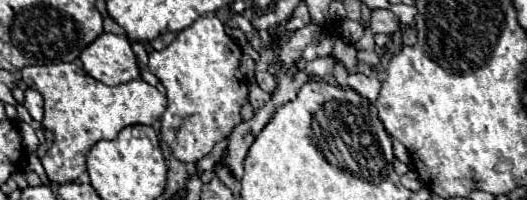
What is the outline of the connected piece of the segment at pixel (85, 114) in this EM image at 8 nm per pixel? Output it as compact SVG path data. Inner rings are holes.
M76 61L58 63L58 65L30 65L30 67L24 67L20 73L22 73L24 83L30 89L36 89L38 93L42 93L44 97L42 125L44 129L50 129L54 133L54 145L48 149L48 155L44 159L44 169L52 183L70 183L78 179L86 171L86 155L94 143L98 143L100 139L116 139L116 135L124 127L130 127L130 125L154 125L154 121L160 119L160 115L166 109L166 95L162 95L156 87L148 85L146 81L134 79L124 85L108 87L92 79L90 75L86 75L82 65Z

